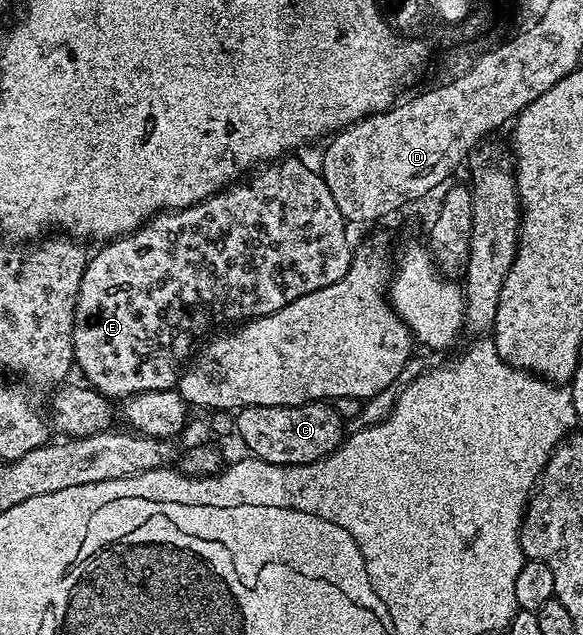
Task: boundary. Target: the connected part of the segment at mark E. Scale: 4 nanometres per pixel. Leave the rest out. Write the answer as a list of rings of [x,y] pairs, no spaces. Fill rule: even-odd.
[[[286,155],[280,161],[274,161],[256,170],[255,175],[246,176],[215,195],[194,205],[188,205],[185,209],[162,211],[157,216],[150,217],[134,233],[102,244],[98,248],[101,250],[94,257],[92,254],[88,258],[75,307],[73,359],[76,368],[85,372],[84,380],[92,388],[110,399],[118,399],[117,397],[128,399],[134,397],[136,393],[174,388],[181,380],[183,366],[194,352],[193,340],[200,333],[205,333],[216,325],[232,326],[234,323],[252,321],[254,317],[266,317],[311,291],[319,291],[319,287],[331,287],[331,283],[339,283],[339,279],[347,275],[349,264],[353,262],[354,246],[349,245],[349,233],[345,228],[347,228],[346,219],[335,203],[335,195],[331,195],[331,187],[327,187],[327,183],[314,166],[312,169],[311,166],[304,165],[297,155]]]

